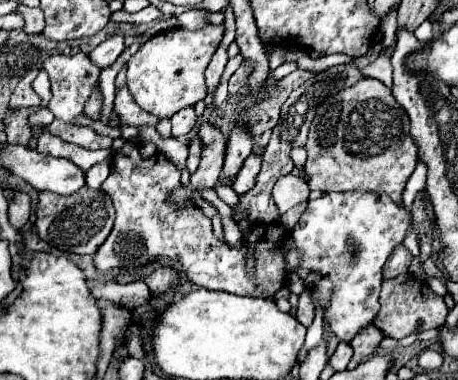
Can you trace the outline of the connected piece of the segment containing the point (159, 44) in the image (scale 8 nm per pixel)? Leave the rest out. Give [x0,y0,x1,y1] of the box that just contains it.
[127,24,225,120]

